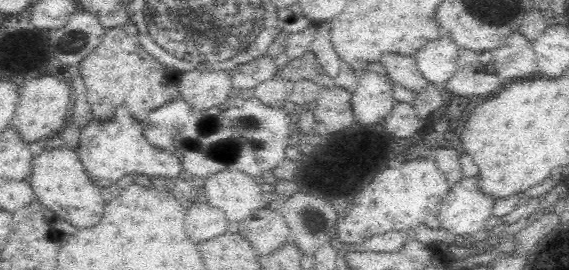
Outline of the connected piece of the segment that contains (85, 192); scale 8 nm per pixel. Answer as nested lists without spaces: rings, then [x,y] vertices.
[[[64,144],[62,147],[44,151],[35,157],[33,165],[30,168],[30,183],[34,187],[36,199],[42,205],[46,205],[59,218],[70,221],[72,225],[76,225],[80,229],[94,227],[94,223],[98,223],[98,219],[102,219],[102,213],[104,213],[102,193],[86,173],[75,145]]]

